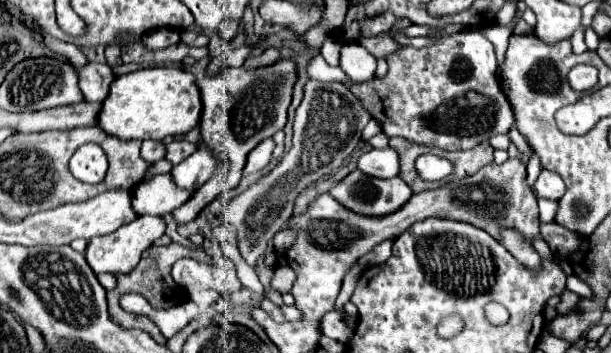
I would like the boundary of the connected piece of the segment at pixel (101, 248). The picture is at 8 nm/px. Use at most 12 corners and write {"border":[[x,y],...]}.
{"border":[[138,216],[92,238],[86,260],[96,274],[126,274],[166,230],[160,216]]}

